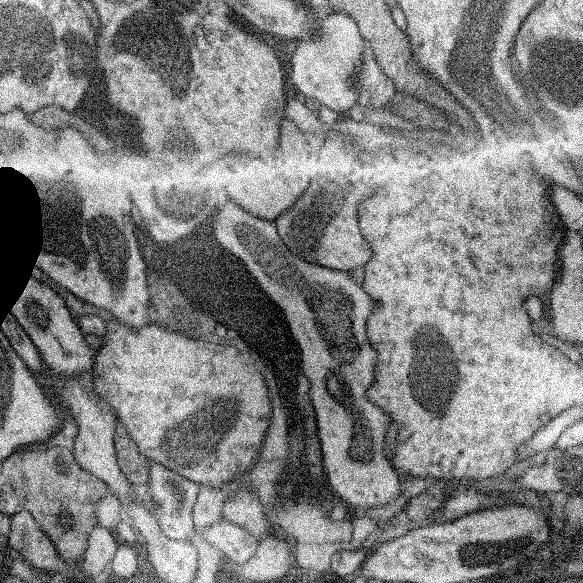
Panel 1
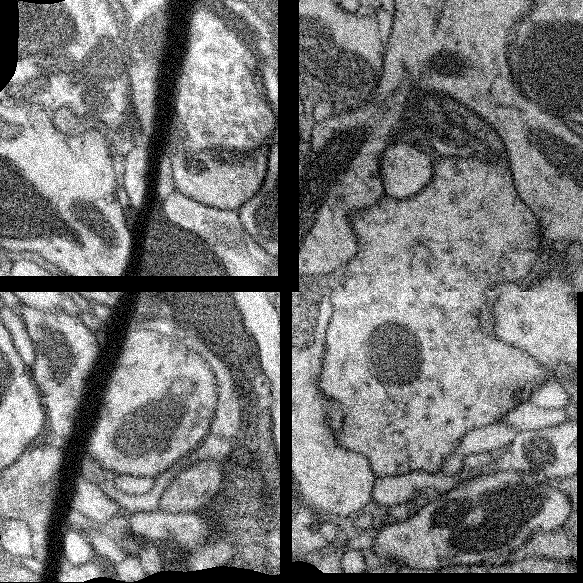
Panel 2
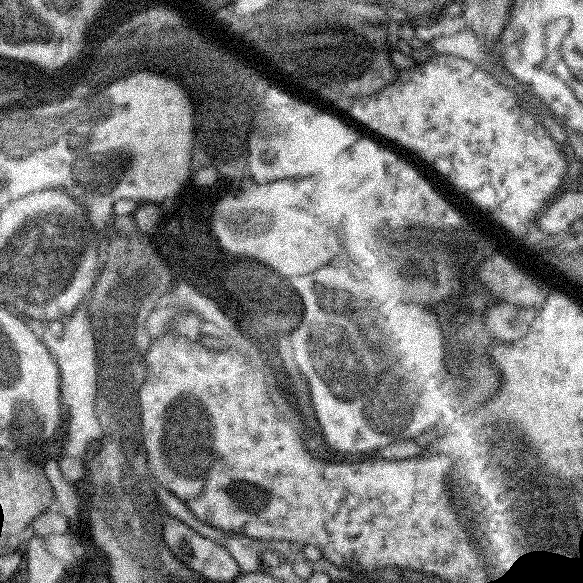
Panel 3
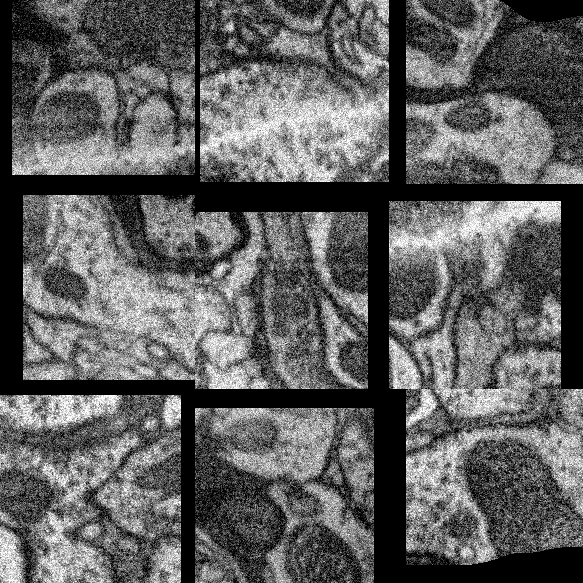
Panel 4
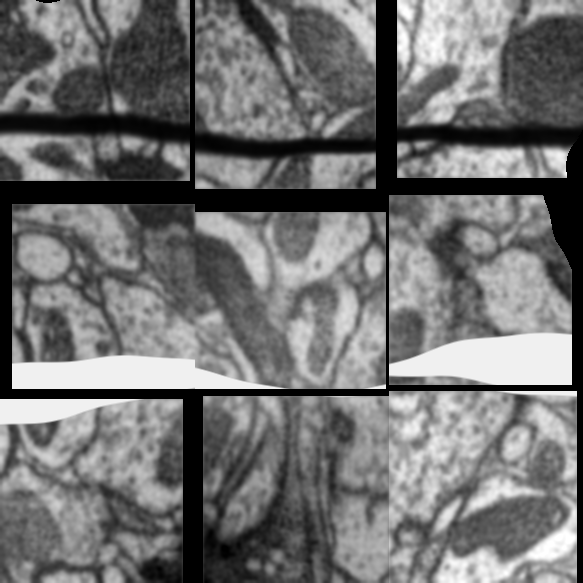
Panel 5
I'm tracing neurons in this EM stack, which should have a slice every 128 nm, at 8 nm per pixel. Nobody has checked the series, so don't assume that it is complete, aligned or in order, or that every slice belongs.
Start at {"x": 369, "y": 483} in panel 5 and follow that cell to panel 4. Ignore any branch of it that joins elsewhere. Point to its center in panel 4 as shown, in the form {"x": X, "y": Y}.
{"x": 47, "y": 495}

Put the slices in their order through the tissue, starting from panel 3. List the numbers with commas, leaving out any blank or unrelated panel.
3, 4, 1, 2, 5

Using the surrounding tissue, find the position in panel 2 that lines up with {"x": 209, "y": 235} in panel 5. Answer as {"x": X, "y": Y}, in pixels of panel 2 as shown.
{"x": 185, "y": 232}

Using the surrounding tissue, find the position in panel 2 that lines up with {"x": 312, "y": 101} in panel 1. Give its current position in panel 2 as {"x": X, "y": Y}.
{"x": 306, "y": 94}

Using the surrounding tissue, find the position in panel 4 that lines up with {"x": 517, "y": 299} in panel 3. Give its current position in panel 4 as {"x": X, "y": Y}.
{"x": 112, "y": 528}

